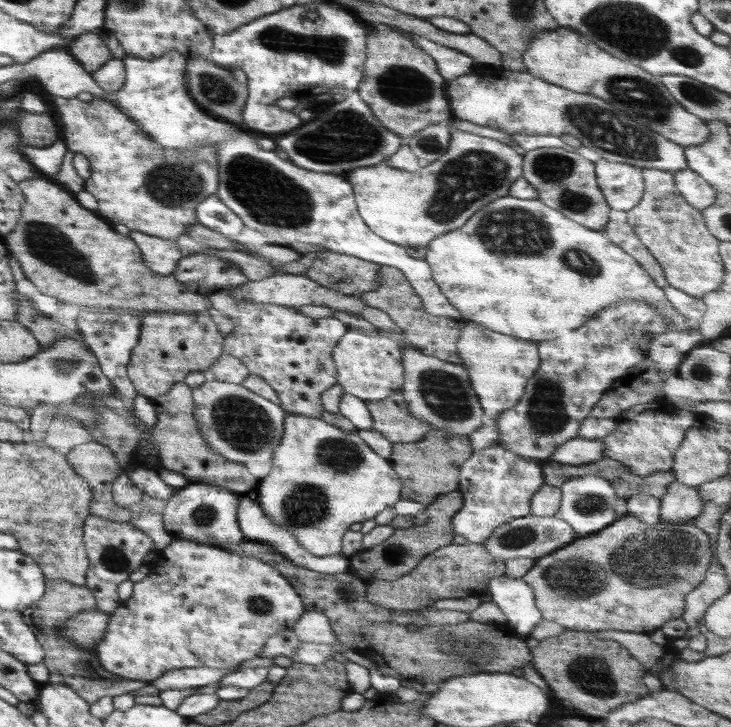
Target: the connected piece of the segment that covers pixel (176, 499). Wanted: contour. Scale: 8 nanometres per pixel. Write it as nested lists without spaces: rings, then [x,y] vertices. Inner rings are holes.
[[[189,482],[166,501],[163,512],[164,530],[173,539],[201,543],[223,548],[240,545],[245,540],[237,519],[238,494],[216,488],[208,482]]]

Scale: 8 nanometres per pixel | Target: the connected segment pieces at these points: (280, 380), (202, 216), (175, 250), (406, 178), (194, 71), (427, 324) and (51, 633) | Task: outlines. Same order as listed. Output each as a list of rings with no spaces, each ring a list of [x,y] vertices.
[[[224,292],[208,294],[212,307],[234,322],[235,330],[224,339],[223,352],[240,359],[249,374],[262,377],[273,388],[286,414],[320,418],[324,408],[321,395],[338,383],[332,351],[350,329],[332,316],[312,319],[296,308],[256,305],[238,301]]]
[[[216,193],[198,204],[196,219],[202,226],[212,228],[212,230],[220,232],[228,238],[238,236],[244,228],[242,219],[232,210],[228,210],[228,206],[218,198]]]
[[[130,230],[128,235],[135,243],[140,252],[142,252],[142,261],[145,266],[158,277],[170,277],[177,270],[178,262],[183,258],[179,250],[176,240],[164,240],[164,238],[156,238],[138,230]]]
[[[449,123],[448,129],[448,150],[438,160],[420,167],[416,172],[396,169],[382,163],[376,166],[362,166],[346,174],[345,177],[353,188],[360,216],[366,220],[366,224],[374,233],[388,242],[395,242],[403,247],[427,247],[434,238],[460,228],[488,203],[508,195],[510,185],[522,176],[523,154],[514,147],[493,138],[462,132],[458,128],[452,128]]]
[[[205,58],[189,60],[185,68],[188,74],[190,96],[196,100],[197,104],[206,112],[220,116],[228,124],[242,126],[242,110],[248,100],[247,85],[238,83],[230,69],[220,68]]]
[[[382,265],[379,282],[381,284],[376,291],[365,293],[360,297],[362,302],[368,307],[378,308],[378,310],[386,312],[397,328],[408,337],[409,342],[424,352],[426,356],[434,356],[434,358],[440,358],[444,362],[458,364],[460,356],[456,354],[456,341],[461,334],[463,324],[456,319],[445,318],[446,316],[428,314],[422,307],[421,299],[400,270],[392,266]]]
[[[47,580],[44,596],[30,605],[28,609],[22,610],[23,620],[30,625],[30,630],[36,636],[36,640],[42,645],[45,652],[42,664],[49,670],[47,684],[66,684],[72,688],[80,698],[83,698],[90,705],[102,696],[120,696],[126,692],[133,692],[148,685],[147,680],[132,680],[121,677],[118,674],[104,669],[98,660],[98,653],[95,649],[86,649],[74,645],[68,637],[62,635],[62,626],[72,616],[78,616],[88,608],[97,608],[97,602],[91,590],[86,586],[76,586],[64,580]]]

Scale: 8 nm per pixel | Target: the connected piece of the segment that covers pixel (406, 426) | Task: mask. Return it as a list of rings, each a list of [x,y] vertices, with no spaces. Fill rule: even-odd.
[[[401,390],[390,395],[384,401],[367,402],[373,418],[373,429],[392,443],[411,443],[422,439],[432,430],[430,424],[420,422],[408,410]]]

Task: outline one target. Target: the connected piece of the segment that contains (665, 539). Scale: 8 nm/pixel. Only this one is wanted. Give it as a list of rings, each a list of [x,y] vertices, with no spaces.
[[[626,514],[624,517],[599,530],[598,534],[580,538],[580,540],[576,538],[576,542],[572,542],[568,546],[563,546],[535,560],[531,569],[522,579],[534,589],[534,600],[544,620],[556,622],[566,629],[575,631],[622,630],[649,634],[656,629],[660,629],[668,620],[682,616],[686,595],[704,580],[706,570],[708,570],[712,562],[712,549],[710,546],[711,542],[708,534],[701,528],[694,526],[690,521],[686,522],[686,524],[672,524],[662,521],[656,524],[646,524],[646,522],[640,522],[634,515]]]

